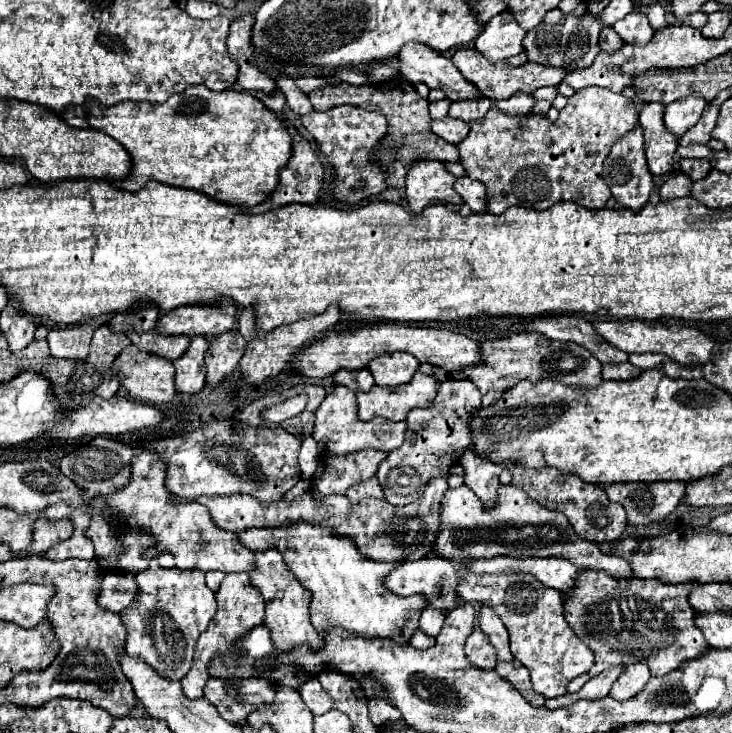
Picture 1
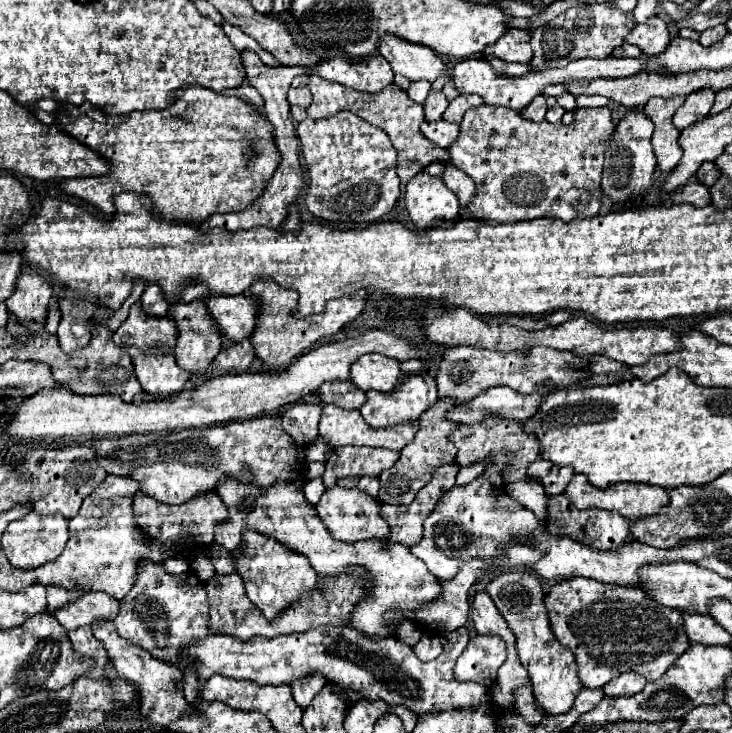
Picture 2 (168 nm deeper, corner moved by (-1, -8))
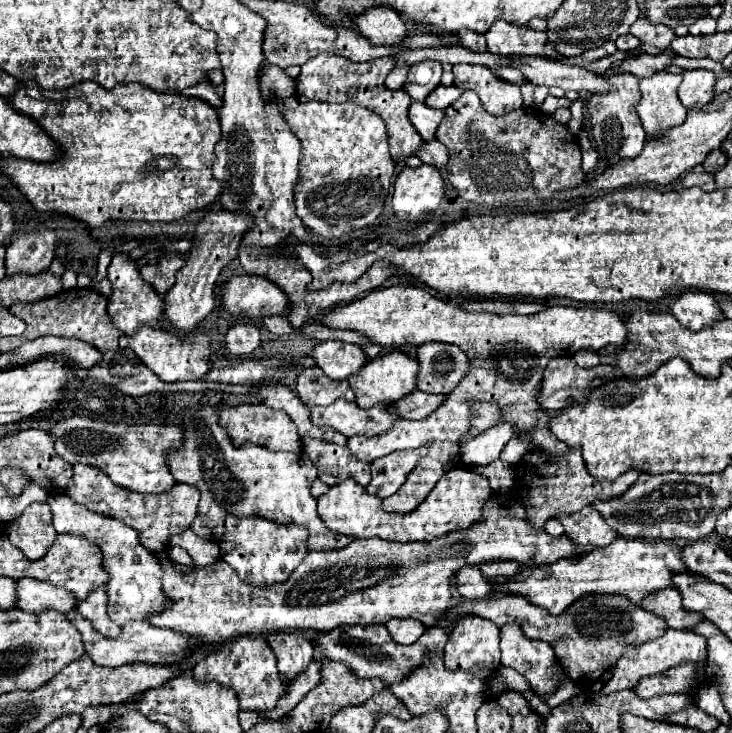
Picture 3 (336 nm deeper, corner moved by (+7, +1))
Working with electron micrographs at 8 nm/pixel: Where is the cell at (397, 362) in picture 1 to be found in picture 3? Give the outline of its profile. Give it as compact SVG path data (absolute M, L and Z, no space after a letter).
M344 341L318 343L310 351L310 357L330 379L348 379L348 375L358 371L368 359L358 345Z

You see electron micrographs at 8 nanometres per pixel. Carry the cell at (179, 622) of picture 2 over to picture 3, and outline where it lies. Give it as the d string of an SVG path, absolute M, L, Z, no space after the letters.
M52 493L48 497L48 505L52 507L54 529L58 533L82 535L82 537L88 537L90 543L100 547L102 567L110 575L110 581L106 585L108 617L114 623L124 625L128 621L148 621L154 613L158 613L170 605L168 599L164 599L164 593L160 587L164 567L160 565L160 561L156 559L156 555L152 551L148 551L146 547L142 547L138 543L138 535L136 535L136 531L132 531L132 527L128 527L126 523L120 523L118 519L112 519L108 515L92 513L86 505L74 503L64 493Z

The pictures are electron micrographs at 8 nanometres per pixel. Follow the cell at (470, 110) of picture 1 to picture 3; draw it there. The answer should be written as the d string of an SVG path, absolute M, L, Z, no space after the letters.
M438 85L436 91L432 91L424 103L426 103L428 107L432 107L432 109L446 109L446 107L448 107L452 101L456 101L460 95L462 95L462 89L456 87L456 85L452 85L452 87Z

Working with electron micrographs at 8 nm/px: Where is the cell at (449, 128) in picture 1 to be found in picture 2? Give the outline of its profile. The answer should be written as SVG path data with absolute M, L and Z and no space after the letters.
M438 120L438 122L424 122L420 126L422 134L438 144L440 148L448 148L456 138L458 138L458 132L460 132L460 124L450 124L446 120Z

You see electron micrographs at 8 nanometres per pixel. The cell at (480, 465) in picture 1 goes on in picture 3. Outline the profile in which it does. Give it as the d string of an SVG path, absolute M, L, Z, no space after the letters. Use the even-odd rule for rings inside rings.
M394 285L378 289L366 297L330 309L320 319L330 329L350 329L370 339L376 345L422 345L426 341L452 343L460 347L472 361L472 369L458 383L456 391L448 395L448 401L440 405L428 419L408 421L398 419L384 435L366 437L356 435L348 439L348 449L360 461L372 463L392 451L416 449L430 441L462 439L470 431L472 411L468 401L496 401L502 407L502 421L516 423L516 433L530 431L538 419L540 403L536 403L536 391L540 391L540 379L550 359L562 355L574 355L579 349L589 347L594 351L608 343L618 347L626 341L626 325L612 311L598 309L574 309L574 307L550 307L534 315L494 315L494 313L468 313L458 303L442 301L430 295L422 287ZM520 375L520 381L508 377Z

